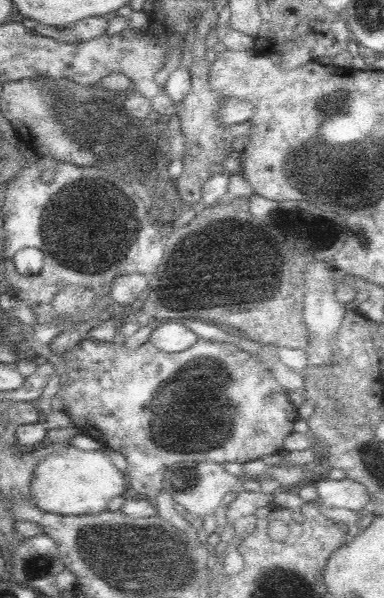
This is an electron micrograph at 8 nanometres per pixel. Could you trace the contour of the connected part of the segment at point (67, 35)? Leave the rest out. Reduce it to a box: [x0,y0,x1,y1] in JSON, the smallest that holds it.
[20,16,109,45]

